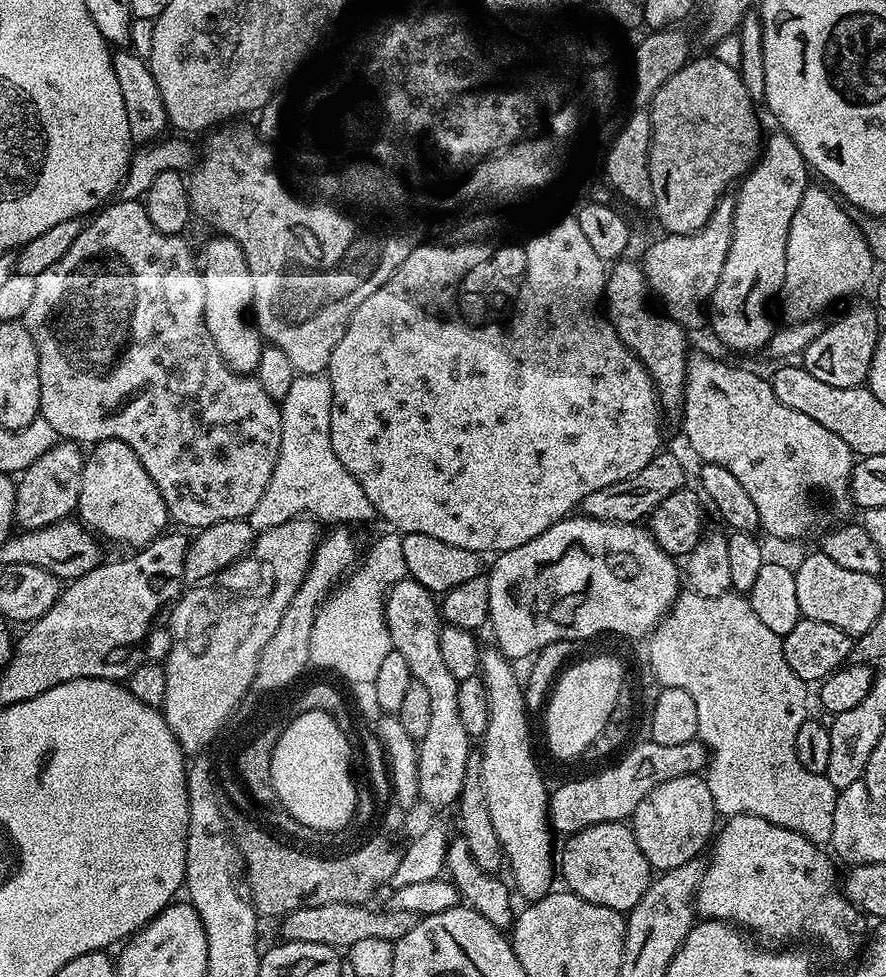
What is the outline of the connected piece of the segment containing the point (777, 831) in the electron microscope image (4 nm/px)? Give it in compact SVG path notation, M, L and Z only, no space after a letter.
M754 814L729 816L719 825L718 835L711 845L712 861L707 861L704 878L696 892L695 911L705 920L720 920L744 930L749 928L764 940L796 940L804 935L808 940L825 944L834 959L855 961L866 943L865 917L848 901L841 877L836 877L837 865L824 851L821 845L802 834L786 830L786 826L774 826L774 822L766 822L766 818Z

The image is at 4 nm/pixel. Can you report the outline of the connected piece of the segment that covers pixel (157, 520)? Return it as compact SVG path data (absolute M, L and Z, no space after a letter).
M103 440L101 444L91 445L85 455L78 519L97 537L133 544L131 547L136 550L152 543L170 524L166 502L158 494L154 478L146 474L146 466L142 466L138 454L121 440Z

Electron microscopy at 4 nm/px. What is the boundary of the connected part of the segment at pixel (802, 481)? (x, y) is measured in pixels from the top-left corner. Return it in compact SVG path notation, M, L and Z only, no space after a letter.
M689 355L688 369L686 370L686 382L684 383L684 403L682 405L682 417L684 416L684 436L688 439L688 444L701 457L699 458L705 464L717 464L726 466L734 478L738 478L738 483L746 489L746 494L754 501L754 506L758 509L758 518L760 519L760 528L768 531L776 540L804 540L807 536L819 537L847 521L851 512L854 512L852 503L852 493L848 491L852 481L852 466L854 463L854 453L838 434L830 434L826 426L818 426L814 418L807 414L798 414L798 410L790 410L778 402L778 398L772 389L771 379L759 376L756 372L751 372L748 368L735 368L732 364L726 364L722 360L715 360L712 356Z

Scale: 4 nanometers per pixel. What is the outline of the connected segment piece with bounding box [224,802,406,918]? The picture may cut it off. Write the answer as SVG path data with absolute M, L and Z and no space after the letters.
M230 802L224 804L224 816L228 819L228 827L231 828L235 843L238 845L239 855L242 857L242 868L248 871L248 888L246 887L247 895L250 897L252 902L252 907L256 909L257 913L261 917L264 916L276 916L275 918L283 918L288 915L288 913L294 910L302 910L303 908L309 908L310 906L330 906L331 904L364 904L376 891L379 890L383 884L387 885L391 881L394 870L398 870L398 862L400 861L400 853L402 851L401 845L396 845L399 842L400 836L396 832L400 832L404 828L404 816L406 816L405 809L396 806L393 807L393 812L388 812L384 816L384 832L380 832L377 836L372 836L368 841L365 842L361 848L356 848L353 852L348 852L345 856L311 856L308 852L299 852L296 848L291 848L288 844L283 844L280 840L275 840L268 832L263 832L256 824L251 824L234 805Z

